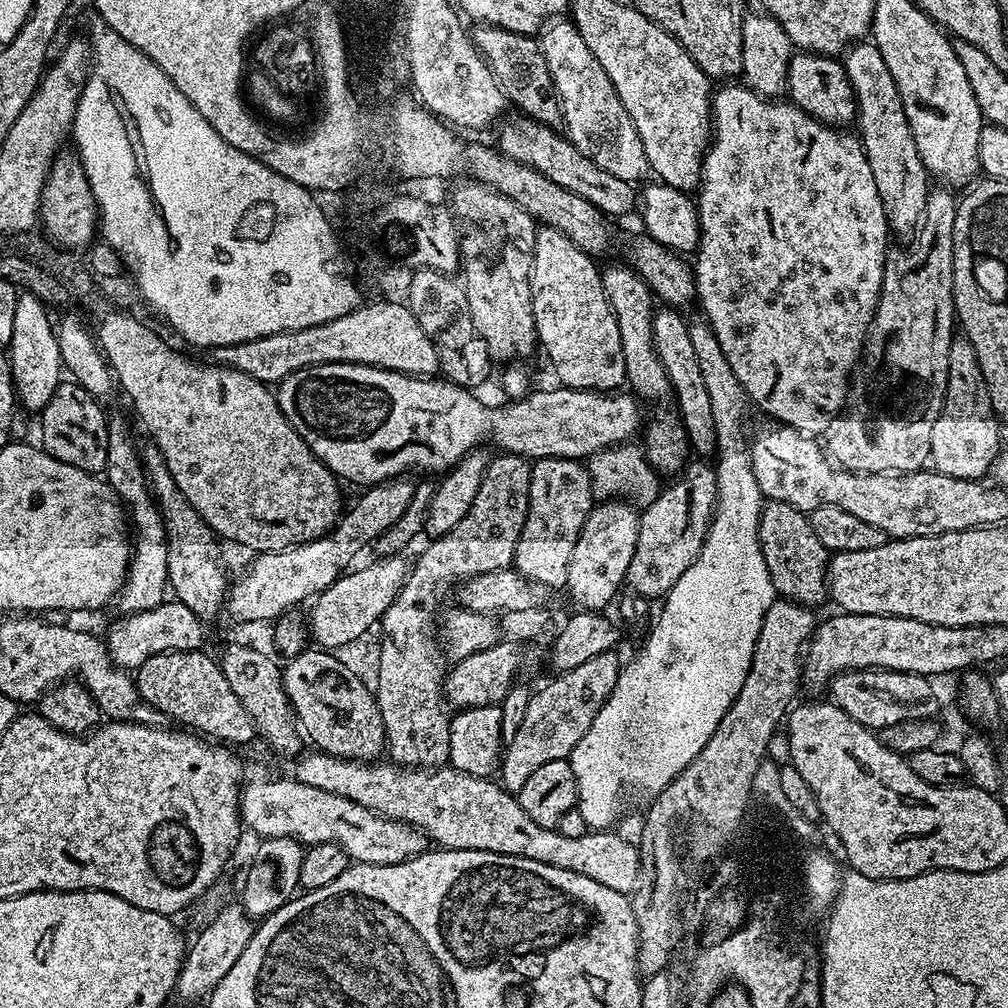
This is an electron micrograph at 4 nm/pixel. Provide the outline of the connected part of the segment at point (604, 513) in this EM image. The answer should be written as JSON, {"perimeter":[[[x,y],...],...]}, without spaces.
{"perimeter":[[[605,499],[593,507],[592,513],[582,526],[582,534],[578,534],[578,542],[574,542],[574,554],[570,554],[566,592],[572,595],[577,609],[598,612],[607,609],[607,604],[609,603],[609,607],[617,599],[618,593],[625,587],[630,570],[630,558],[634,558],[634,550],[638,546],[639,525],[640,512],[623,499]]]}

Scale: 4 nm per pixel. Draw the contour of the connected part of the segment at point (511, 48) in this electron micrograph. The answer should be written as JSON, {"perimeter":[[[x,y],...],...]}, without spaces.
{"perimeter":[[[489,24],[477,27],[475,30],[476,48],[490,66],[496,81],[500,83],[507,103],[511,107],[513,104],[516,110],[531,120],[559,129],[564,122],[564,115],[560,109],[560,95],[556,93],[554,78],[550,78],[550,66],[546,66],[546,58],[540,49],[539,39],[514,34],[510,30],[502,30]]]}

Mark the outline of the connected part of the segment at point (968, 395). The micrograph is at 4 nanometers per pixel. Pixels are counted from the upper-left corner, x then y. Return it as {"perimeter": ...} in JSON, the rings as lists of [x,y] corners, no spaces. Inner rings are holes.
{"perimeter":[[[967,338],[953,339],[948,363],[948,385],[938,422],[934,422],[934,434],[930,434],[930,457],[935,471],[950,478],[983,481],[993,471],[996,459],[1002,451],[1000,421],[990,402],[990,390],[978,366],[978,354]]]}

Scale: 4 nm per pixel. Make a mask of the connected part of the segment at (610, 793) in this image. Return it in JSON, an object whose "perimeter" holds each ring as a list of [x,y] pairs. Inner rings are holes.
{"perimeter":[[[707,322],[699,323],[689,323],[688,329],[690,330],[690,342],[694,342],[694,355],[698,357],[698,366],[702,370],[702,379],[706,381],[706,391],[710,394],[710,410],[714,414],[714,434],[716,435],[716,451],[714,456],[715,459],[720,459],[720,462],[716,464],[716,510],[712,513],[712,521],[708,527],[706,538],[702,542],[702,550],[698,554],[698,558],[694,558],[694,562],[688,567],[686,574],[682,574],[682,578],[678,578],[678,582],[674,582],[674,586],[668,591],[667,596],[663,597],[662,604],[664,604],[664,609],[661,610],[660,617],[657,620],[655,617],[654,625],[643,637],[644,649],[629,664],[627,661],[621,667],[618,674],[618,682],[614,686],[610,698],[602,706],[598,718],[594,718],[590,730],[586,730],[586,734],[578,742],[578,746],[574,746],[572,751],[570,763],[574,770],[574,778],[576,779],[578,807],[582,818],[586,818],[588,827],[592,830],[611,829],[615,825],[612,823],[623,814],[624,803],[627,802],[628,796],[656,797],[674,778],[678,778],[678,774],[682,774],[682,770],[686,770],[686,766],[690,766],[690,762],[694,758],[698,758],[702,746],[706,746],[706,742],[710,742],[714,730],[718,730],[718,722],[722,722],[724,713],[730,710],[734,698],[738,698],[738,690],[742,690],[742,682],[746,682],[746,674],[750,670],[750,662],[754,658],[754,646],[758,642],[758,634],[762,630],[762,622],[766,618],[766,610],[770,610],[772,601],[777,599],[776,587],[770,582],[770,570],[766,570],[766,558],[762,558],[762,546],[758,538],[760,515],[764,512],[766,498],[760,492],[758,478],[754,476],[752,450],[750,447],[750,428],[748,432],[747,426],[744,425],[748,420],[750,401],[746,390],[742,386],[742,382],[738,382],[738,378],[734,375],[734,370],[730,370],[730,362],[726,362],[726,354],[722,354],[722,346],[718,346],[718,338],[714,334],[714,330]]]}

